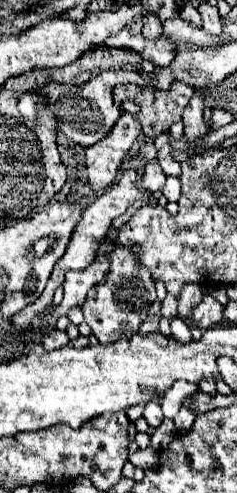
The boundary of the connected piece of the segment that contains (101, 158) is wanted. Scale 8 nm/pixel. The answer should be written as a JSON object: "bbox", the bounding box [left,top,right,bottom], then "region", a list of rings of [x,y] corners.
{"bbox":[87,111,141,191],"region":[[[125,111],[113,125],[113,131],[87,149],[87,171],[93,191],[101,191],[115,181],[123,157],[139,137],[141,123]]]}

